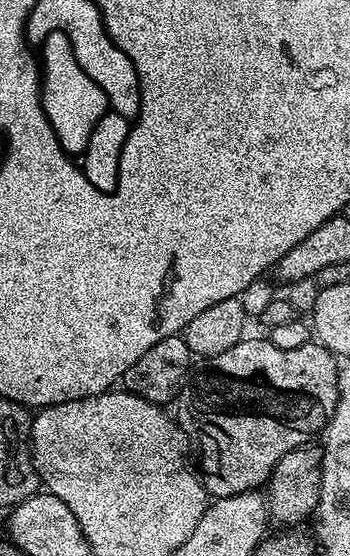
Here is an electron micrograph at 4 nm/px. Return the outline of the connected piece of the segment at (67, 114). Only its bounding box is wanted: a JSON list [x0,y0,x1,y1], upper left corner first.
[40,31,109,155]

